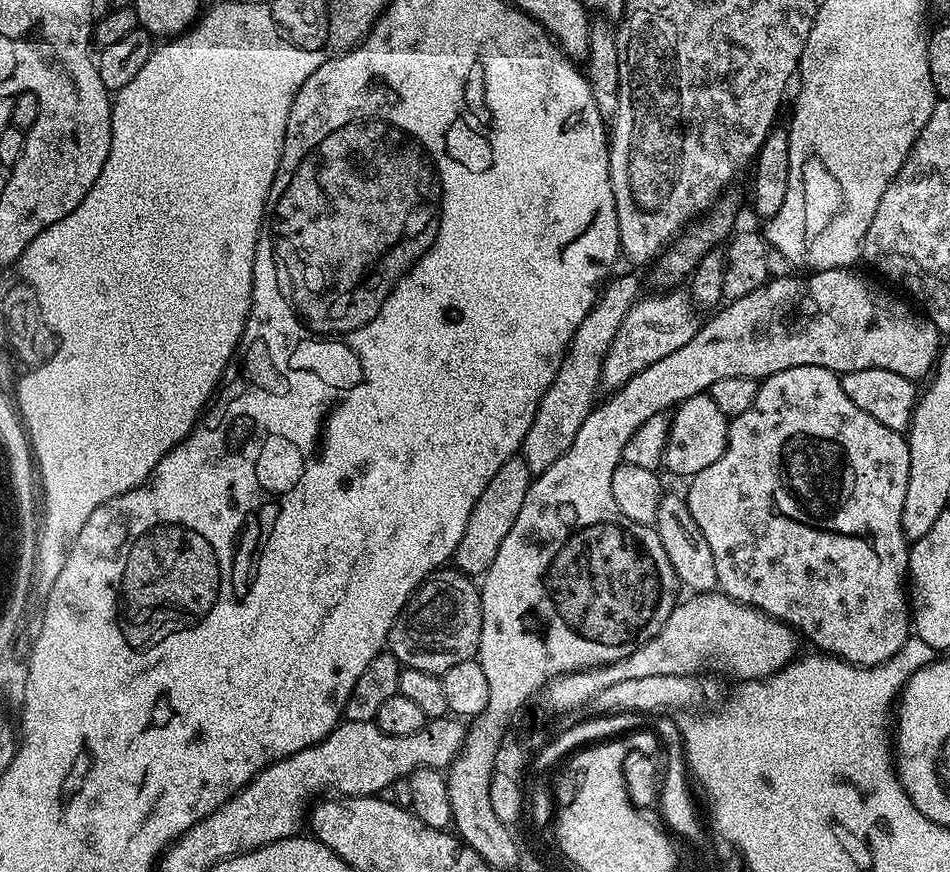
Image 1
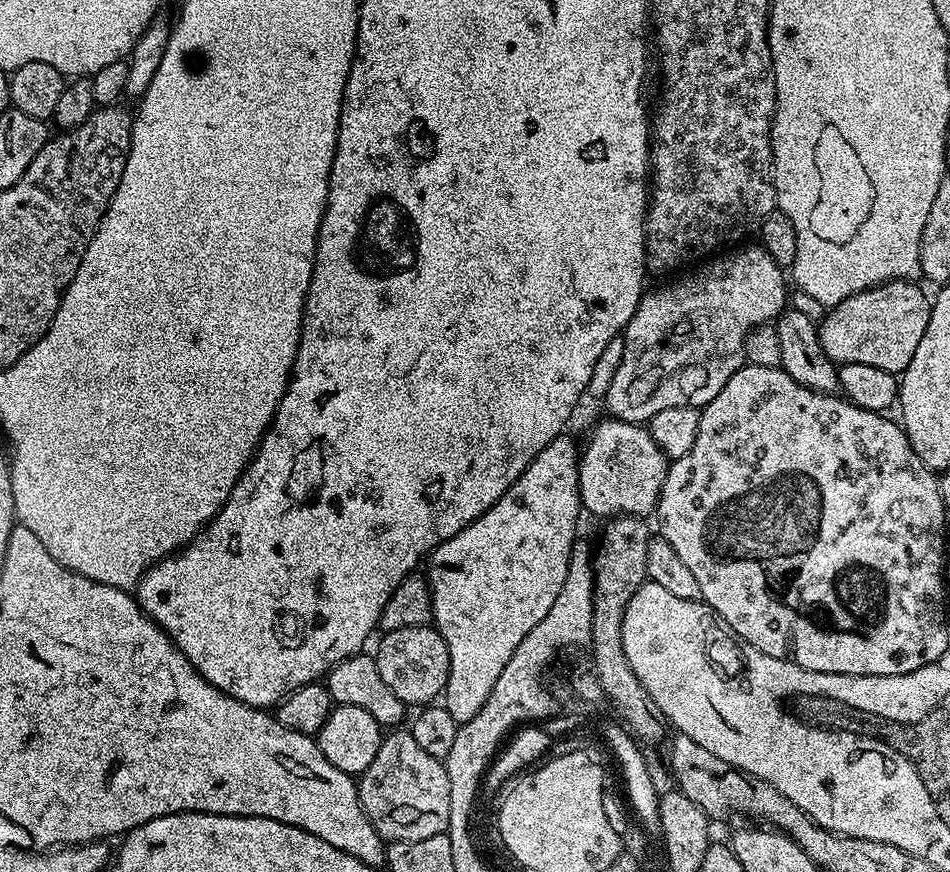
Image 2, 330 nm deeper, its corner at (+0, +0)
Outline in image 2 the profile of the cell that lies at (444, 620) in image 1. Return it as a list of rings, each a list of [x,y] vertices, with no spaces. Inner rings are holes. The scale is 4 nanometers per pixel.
[[[431,625],[422,627],[403,627],[385,633],[374,659],[386,686],[401,698],[406,706],[416,708],[429,705],[439,693],[447,689],[449,678],[449,650],[439,631]]]

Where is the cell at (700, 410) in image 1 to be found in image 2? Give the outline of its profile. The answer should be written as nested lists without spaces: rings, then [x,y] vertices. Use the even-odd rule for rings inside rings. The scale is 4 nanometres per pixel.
[[[604,418],[589,434],[588,445],[585,448],[583,445],[580,452],[578,490],[583,511],[603,518],[618,515],[651,517],[662,494],[669,463],[647,427]]]

